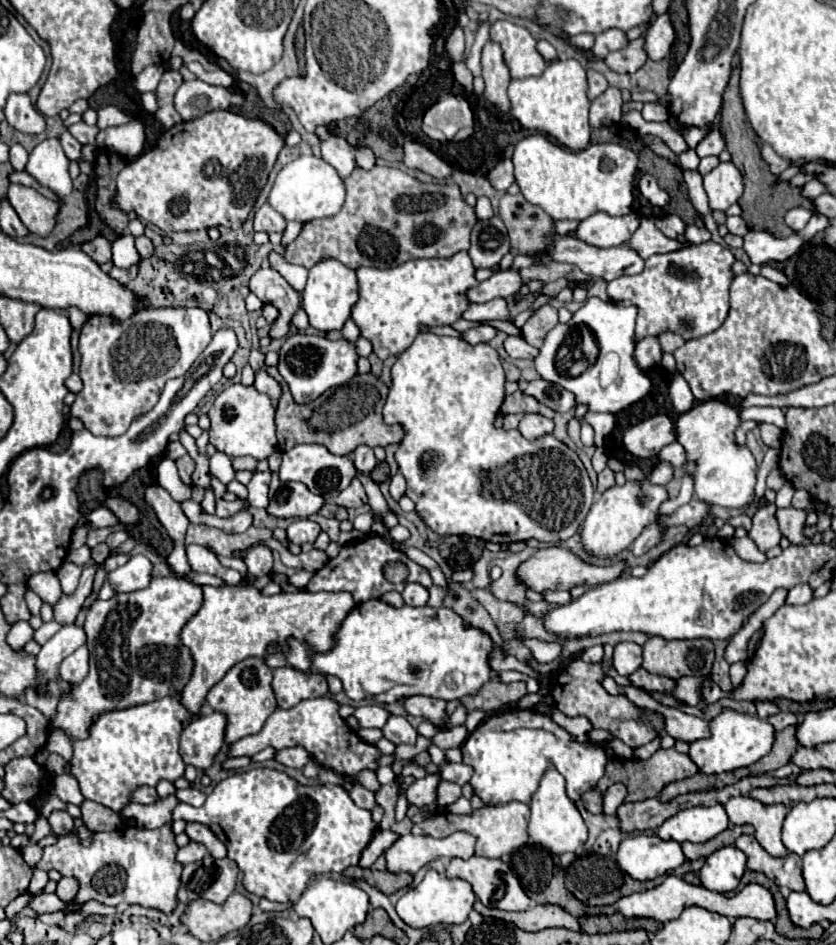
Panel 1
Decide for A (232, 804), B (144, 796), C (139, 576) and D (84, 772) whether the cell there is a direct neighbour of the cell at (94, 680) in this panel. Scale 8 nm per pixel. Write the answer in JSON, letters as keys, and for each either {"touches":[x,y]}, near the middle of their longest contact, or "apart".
{"A":"apart","B":"apart","C":{"touches":[136,589]},"D":{"touches":[121,709]}}

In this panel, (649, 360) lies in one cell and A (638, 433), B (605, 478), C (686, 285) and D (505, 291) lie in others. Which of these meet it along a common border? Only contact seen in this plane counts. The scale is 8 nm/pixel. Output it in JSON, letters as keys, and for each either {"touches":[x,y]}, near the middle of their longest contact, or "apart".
{"A":"apart","B":"apart","C":{"touches":[646,337]},"D":"apart"}

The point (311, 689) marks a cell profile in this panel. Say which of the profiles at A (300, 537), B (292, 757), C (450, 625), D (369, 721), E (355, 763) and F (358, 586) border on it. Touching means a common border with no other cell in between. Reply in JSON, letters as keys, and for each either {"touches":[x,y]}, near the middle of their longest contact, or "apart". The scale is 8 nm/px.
{"A":"apart","B":"apart","C":{"touches":[316,672]},"D":"apart","E":{"touches":[301,701]},"F":"apart"}

